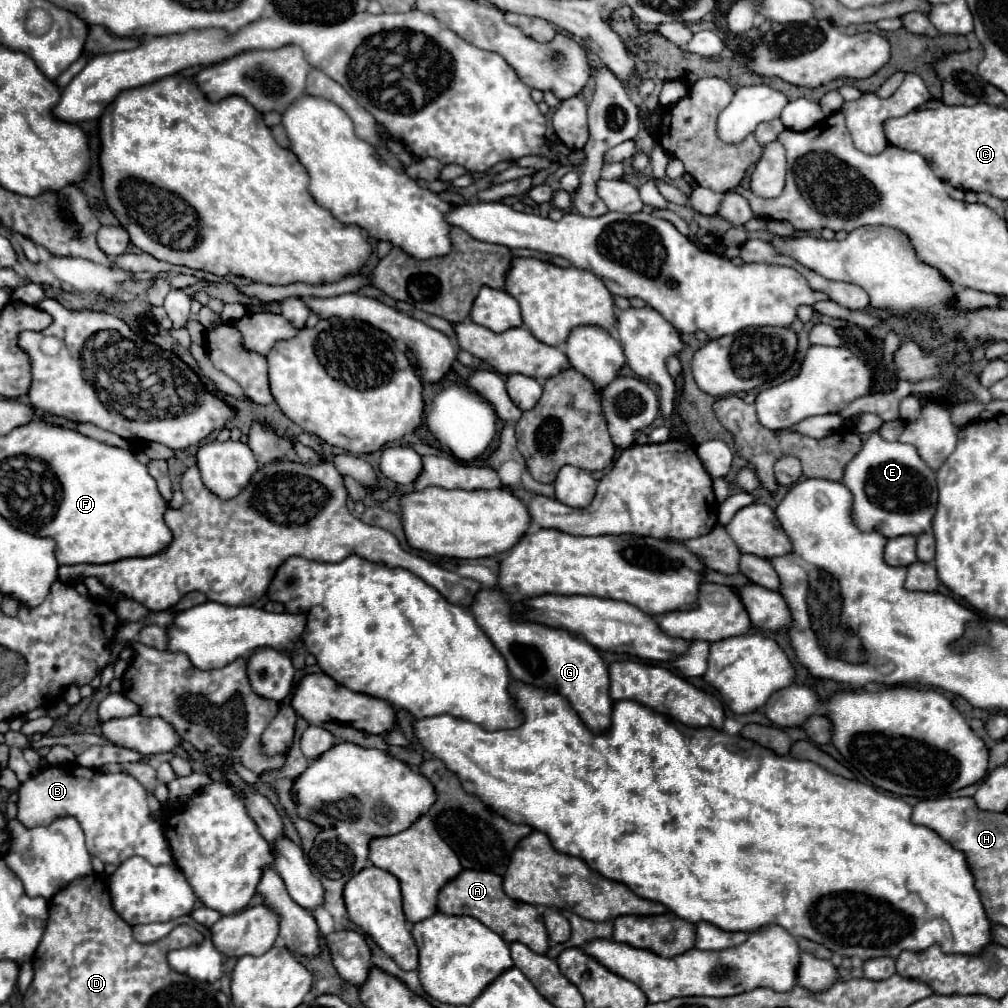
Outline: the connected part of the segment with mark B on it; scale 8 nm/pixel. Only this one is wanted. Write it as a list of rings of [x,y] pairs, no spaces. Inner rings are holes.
[[[67,763],[41,769],[21,783],[17,791],[17,819],[25,827],[51,825],[59,817],[73,817],[79,821],[89,841],[89,853],[103,863],[121,865],[129,857],[139,855],[153,865],[175,865],[161,823],[155,823],[151,813],[137,813],[137,779],[125,771],[103,773]],[[117,805],[123,813],[117,813]]]

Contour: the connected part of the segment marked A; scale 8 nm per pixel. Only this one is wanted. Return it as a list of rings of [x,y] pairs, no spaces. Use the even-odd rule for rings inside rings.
[[[463,869],[455,879],[451,879],[441,891],[437,899],[437,909],[447,915],[469,915],[479,919],[483,925],[487,925],[491,931],[495,931],[499,937],[503,937],[507,943],[519,941],[527,945],[535,953],[545,953],[549,947],[549,935],[545,929],[545,923],[535,909],[535,905],[515,901],[505,895],[503,891],[503,879],[489,871],[473,871]]]

